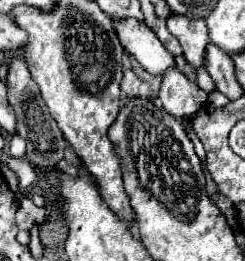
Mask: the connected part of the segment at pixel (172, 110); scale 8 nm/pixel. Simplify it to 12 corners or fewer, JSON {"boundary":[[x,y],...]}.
{"boundary":[[182,71],[162,75],[158,99],[176,119],[192,119],[206,91]]}

